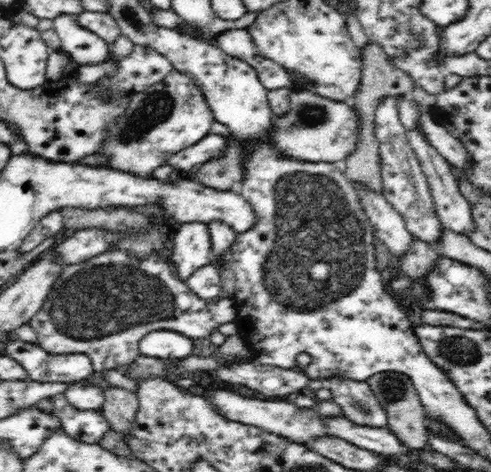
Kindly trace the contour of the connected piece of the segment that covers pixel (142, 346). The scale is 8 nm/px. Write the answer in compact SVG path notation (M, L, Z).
M155 330L139 342L139 354L160 359L179 359L192 354L192 339L173 330Z

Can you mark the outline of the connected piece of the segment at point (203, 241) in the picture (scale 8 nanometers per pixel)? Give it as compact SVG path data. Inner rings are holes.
M181 224L172 242L171 261L176 272L185 281L198 268L211 262L211 240L207 224Z

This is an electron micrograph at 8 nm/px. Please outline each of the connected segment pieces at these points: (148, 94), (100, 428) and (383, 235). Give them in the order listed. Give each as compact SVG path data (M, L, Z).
M174 70L166 76L166 79L144 92L132 93L127 98L126 112L120 116L114 124L106 128L106 138L102 142L102 148L96 153L106 157L105 164L100 166L132 173L140 177L152 177L152 172L158 166L166 165L165 158L172 153L184 150L202 140L209 132L210 126L215 121L214 115L208 107L208 103L199 87L194 84L192 78L186 74Z
M63 394L54 395L51 401L53 415L60 418L63 432L71 438L86 444L99 445L106 432L111 430L102 408L82 411L72 406Z
M354 182L354 187L358 189L362 208L370 220L375 237L384 243L390 254L402 258L410 250L412 238L415 238L406 228L404 218L394 210L382 193L374 192L359 182Z

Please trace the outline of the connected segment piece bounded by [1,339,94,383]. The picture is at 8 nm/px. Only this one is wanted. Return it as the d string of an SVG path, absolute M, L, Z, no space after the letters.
M21 339L6 341L1 351L19 362L29 378L36 382L73 383L94 373L90 357L82 353L54 354L42 350L37 343Z

